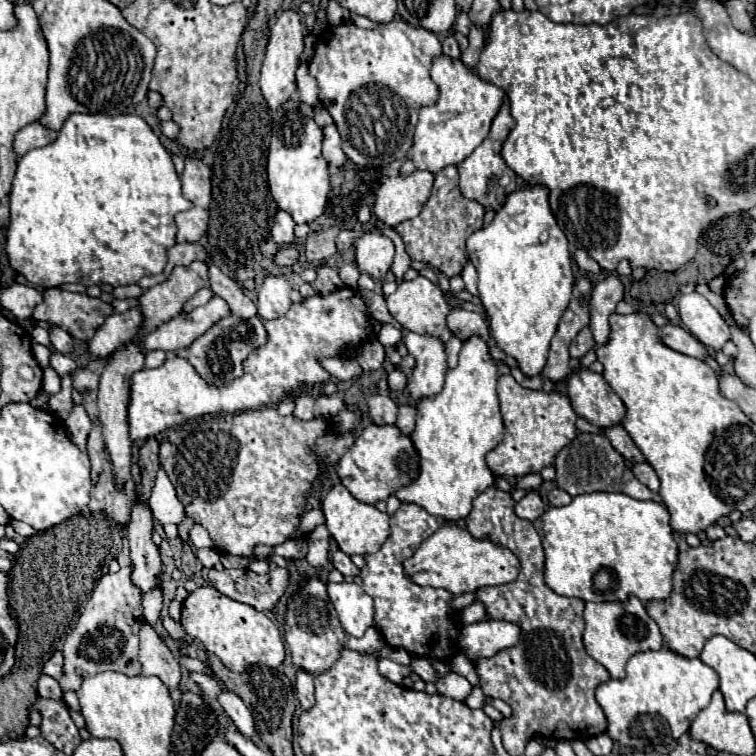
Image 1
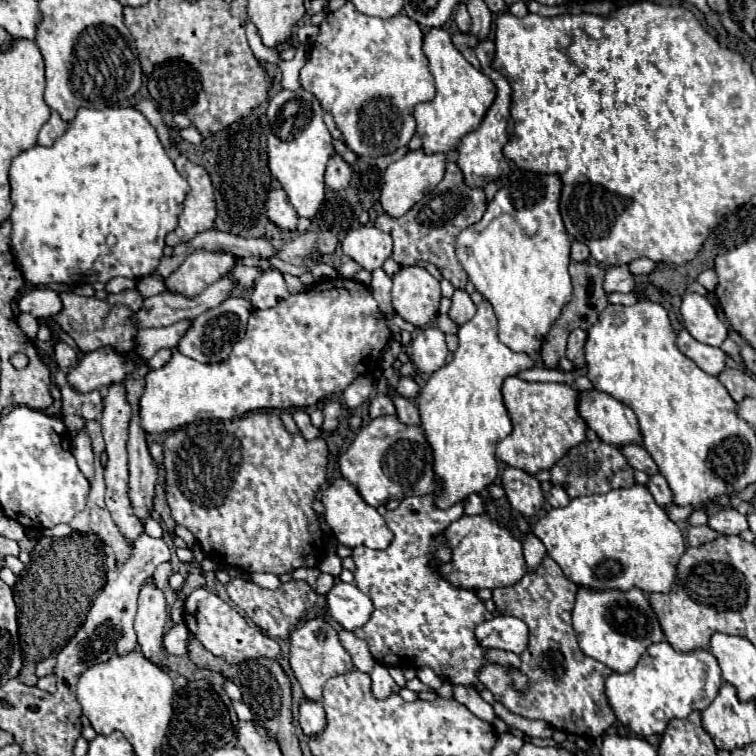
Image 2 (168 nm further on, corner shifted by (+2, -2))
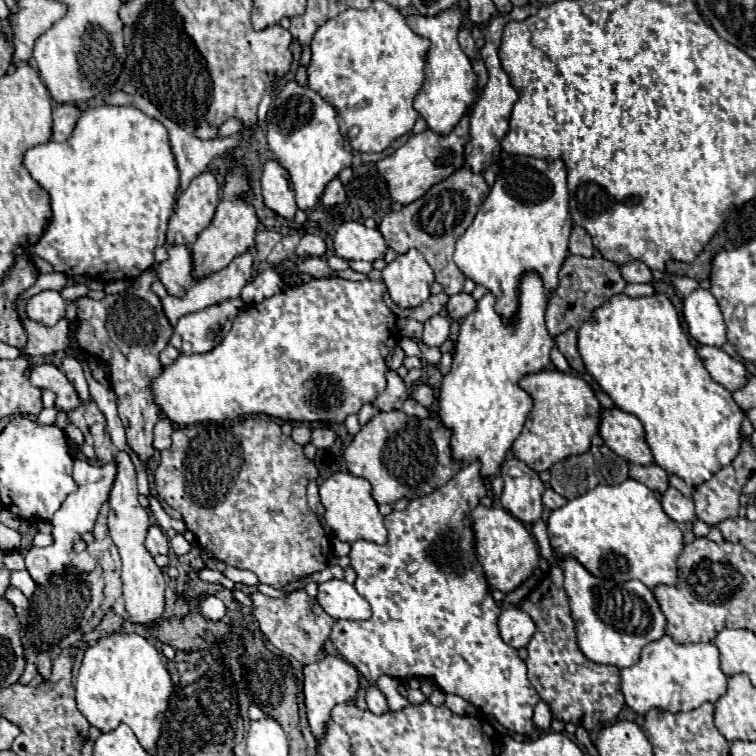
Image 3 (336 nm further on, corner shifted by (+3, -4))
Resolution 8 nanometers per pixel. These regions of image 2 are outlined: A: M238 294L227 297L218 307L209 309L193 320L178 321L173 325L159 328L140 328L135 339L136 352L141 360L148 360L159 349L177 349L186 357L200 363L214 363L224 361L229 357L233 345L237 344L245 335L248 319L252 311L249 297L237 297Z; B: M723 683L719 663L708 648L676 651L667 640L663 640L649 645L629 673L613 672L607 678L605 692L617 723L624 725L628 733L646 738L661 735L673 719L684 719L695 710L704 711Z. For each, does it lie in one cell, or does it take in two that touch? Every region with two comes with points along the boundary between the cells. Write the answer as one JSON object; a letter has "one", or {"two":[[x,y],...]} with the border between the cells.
{"A":{"two":[[190,320],[189,326],[177,341],[176,348]]},"B":"one"}

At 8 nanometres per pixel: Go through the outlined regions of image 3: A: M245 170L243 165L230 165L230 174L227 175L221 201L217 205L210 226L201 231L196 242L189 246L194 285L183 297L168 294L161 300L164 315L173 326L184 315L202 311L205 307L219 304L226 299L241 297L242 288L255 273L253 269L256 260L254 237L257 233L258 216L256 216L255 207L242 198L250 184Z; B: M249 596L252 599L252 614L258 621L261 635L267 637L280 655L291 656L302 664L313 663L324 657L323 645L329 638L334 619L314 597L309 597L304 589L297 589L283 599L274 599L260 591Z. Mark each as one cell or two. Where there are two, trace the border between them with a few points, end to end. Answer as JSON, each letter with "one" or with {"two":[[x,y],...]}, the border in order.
{"A":{"two":[[253,248],[236,256],[220,270],[211,272],[194,282]]},"B":"one"}

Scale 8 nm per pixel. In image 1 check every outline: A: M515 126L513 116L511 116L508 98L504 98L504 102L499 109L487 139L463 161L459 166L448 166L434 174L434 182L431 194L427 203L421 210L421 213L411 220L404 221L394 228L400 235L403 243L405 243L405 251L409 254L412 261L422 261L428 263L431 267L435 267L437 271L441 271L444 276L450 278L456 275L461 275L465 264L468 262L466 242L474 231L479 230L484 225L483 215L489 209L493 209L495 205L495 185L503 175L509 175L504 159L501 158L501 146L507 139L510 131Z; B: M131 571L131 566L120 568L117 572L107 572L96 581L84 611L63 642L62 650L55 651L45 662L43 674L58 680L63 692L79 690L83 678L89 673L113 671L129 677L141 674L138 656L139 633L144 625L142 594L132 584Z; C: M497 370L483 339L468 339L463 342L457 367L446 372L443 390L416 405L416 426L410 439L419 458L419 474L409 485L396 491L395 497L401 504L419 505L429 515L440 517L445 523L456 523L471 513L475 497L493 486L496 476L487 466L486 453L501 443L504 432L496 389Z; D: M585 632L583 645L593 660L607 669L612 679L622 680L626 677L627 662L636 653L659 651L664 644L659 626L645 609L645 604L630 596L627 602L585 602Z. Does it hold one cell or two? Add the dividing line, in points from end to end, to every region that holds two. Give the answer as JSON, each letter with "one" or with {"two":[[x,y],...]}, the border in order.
{"A":{"two":[[458,166],[458,187],[460,192],[466,198],[478,202],[485,211]]},"B":{"two":[[62,650],[63,667],[58,679]]},"C":"one","D":"one"}

